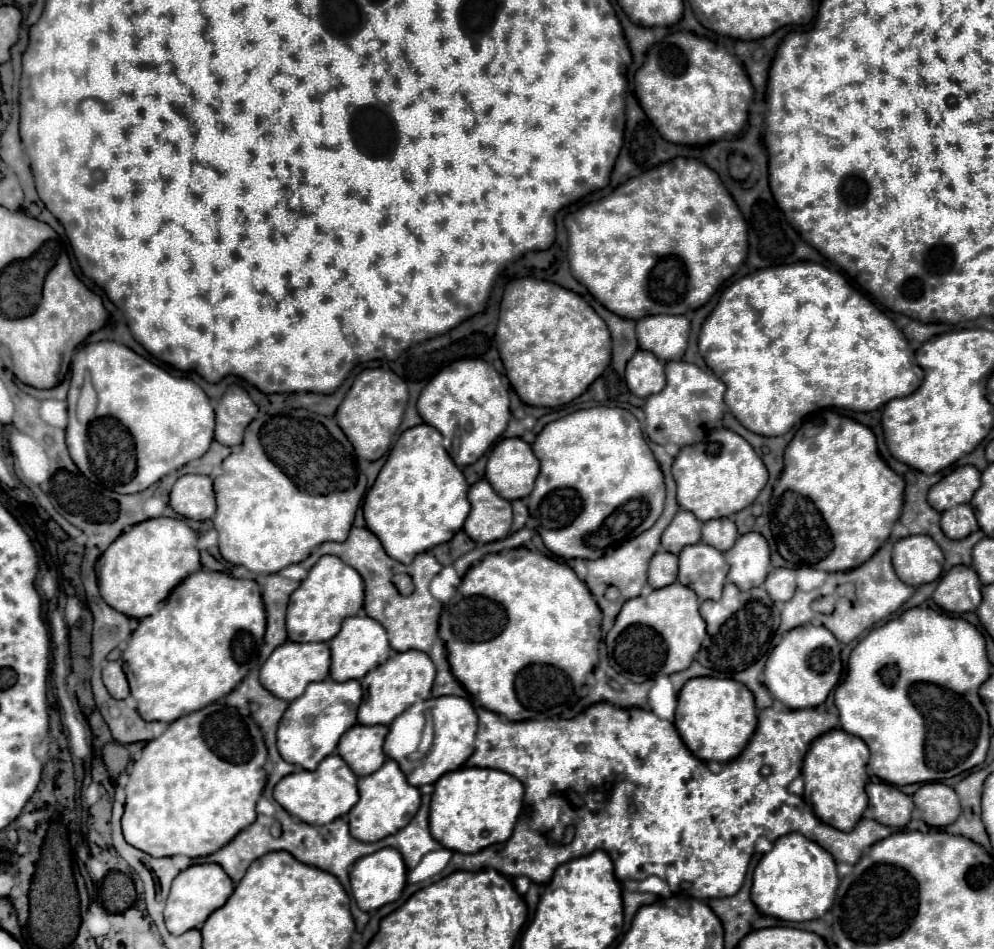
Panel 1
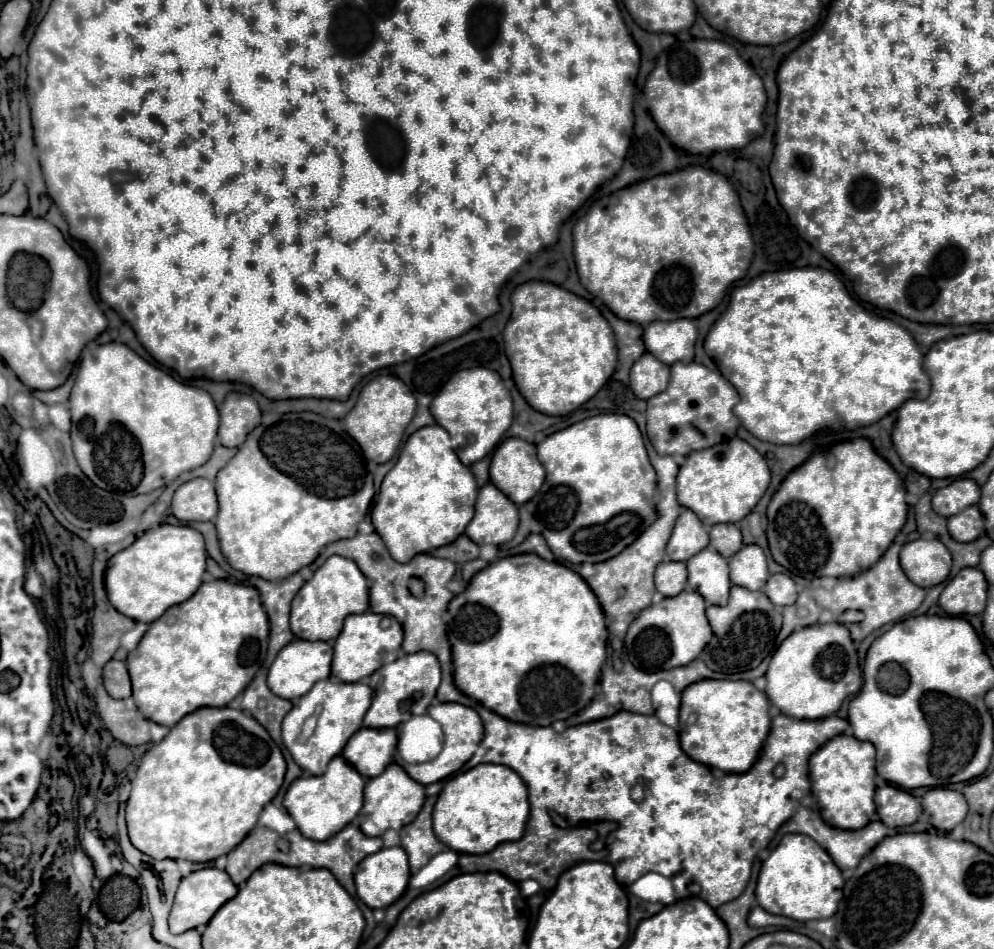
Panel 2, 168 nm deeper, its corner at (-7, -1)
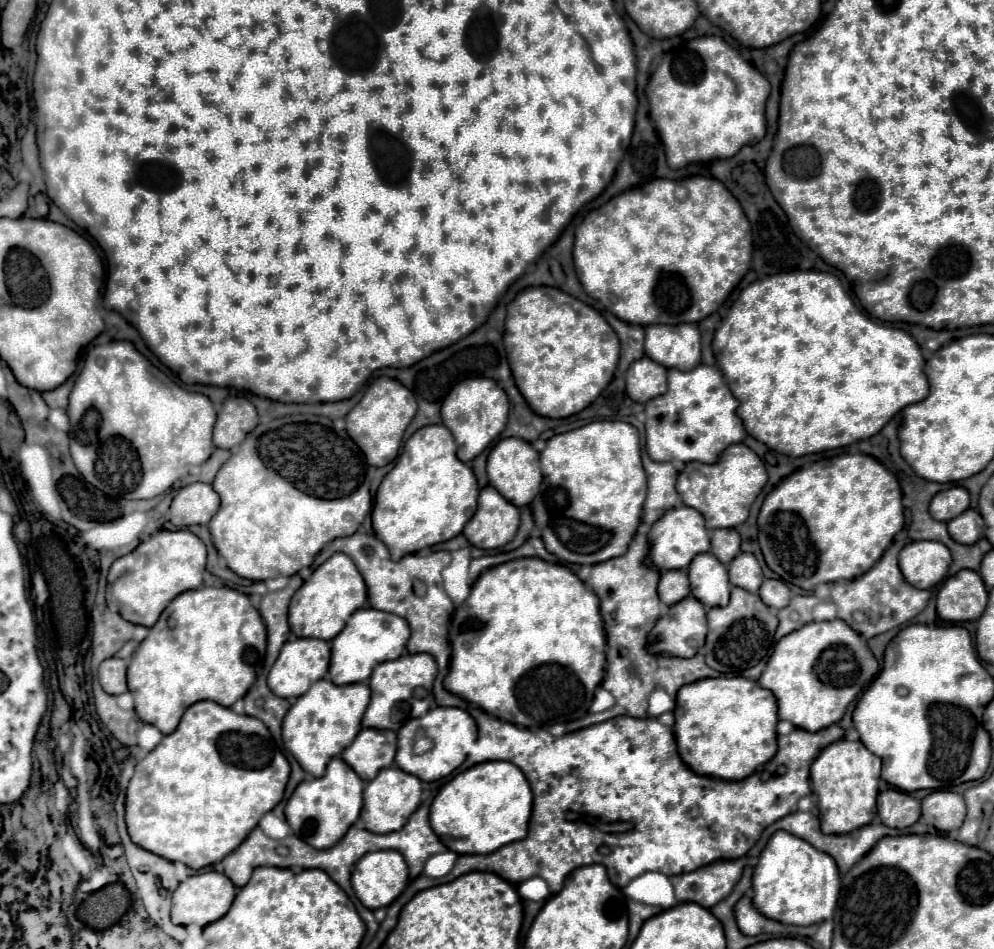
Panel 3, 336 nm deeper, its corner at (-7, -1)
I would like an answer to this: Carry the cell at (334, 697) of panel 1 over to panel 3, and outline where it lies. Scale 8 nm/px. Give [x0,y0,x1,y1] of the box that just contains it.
[282,678,370,776]

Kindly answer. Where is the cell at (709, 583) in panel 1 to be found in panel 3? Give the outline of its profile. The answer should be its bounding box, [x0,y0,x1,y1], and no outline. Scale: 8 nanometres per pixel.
[688,552,730,608]

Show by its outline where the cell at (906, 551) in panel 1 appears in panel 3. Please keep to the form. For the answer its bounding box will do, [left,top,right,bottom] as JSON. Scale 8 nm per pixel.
[900,542,952,590]

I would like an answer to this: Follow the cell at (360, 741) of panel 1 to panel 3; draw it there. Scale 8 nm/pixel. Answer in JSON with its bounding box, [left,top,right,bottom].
[342,728,396,782]

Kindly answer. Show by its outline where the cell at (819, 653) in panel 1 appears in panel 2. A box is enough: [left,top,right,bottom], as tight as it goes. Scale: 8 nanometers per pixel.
[766,624,862,718]

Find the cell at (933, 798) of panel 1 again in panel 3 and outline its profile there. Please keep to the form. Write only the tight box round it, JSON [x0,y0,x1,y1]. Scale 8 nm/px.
[922,790,966,832]

